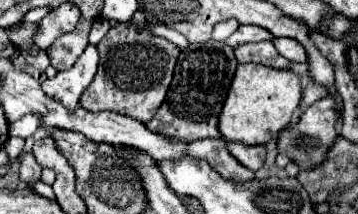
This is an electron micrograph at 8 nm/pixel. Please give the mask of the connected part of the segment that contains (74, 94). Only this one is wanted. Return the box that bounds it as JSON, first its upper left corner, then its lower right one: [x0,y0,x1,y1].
[41,45,99,111]

